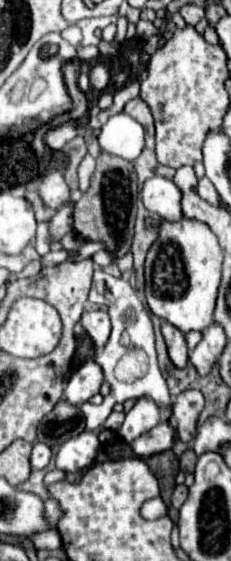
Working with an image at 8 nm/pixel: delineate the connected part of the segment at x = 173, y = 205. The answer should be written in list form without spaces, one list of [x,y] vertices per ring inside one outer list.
[[[153,176],[143,184],[141,196],[143,196],[145,208],[157,214],[161,220],[177,222],[177,218],[183,216],[181,190],[173,180],[167,180],[163,176]]]

